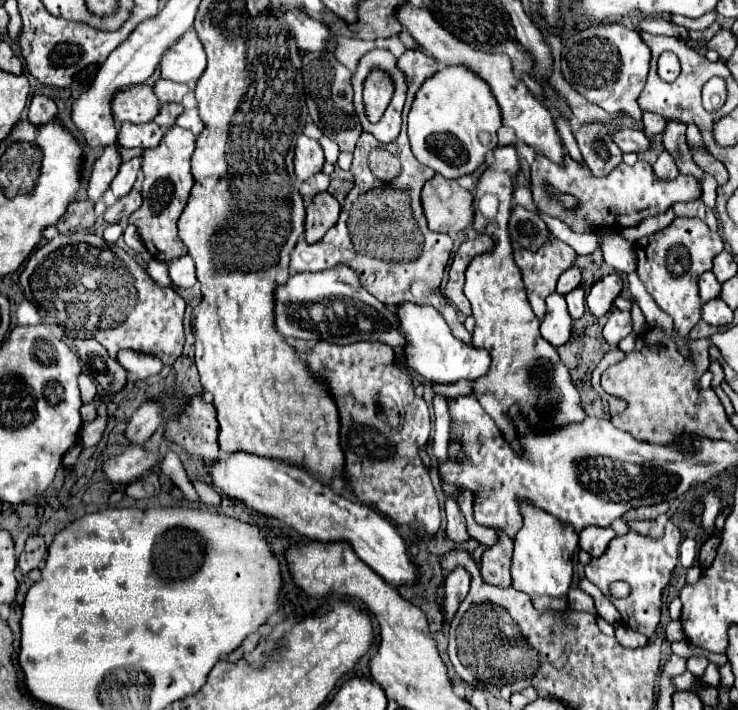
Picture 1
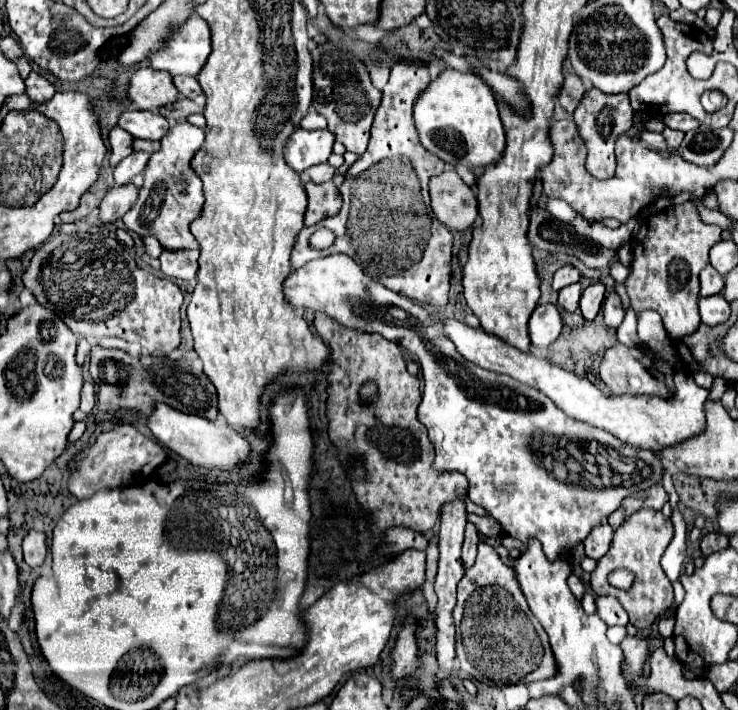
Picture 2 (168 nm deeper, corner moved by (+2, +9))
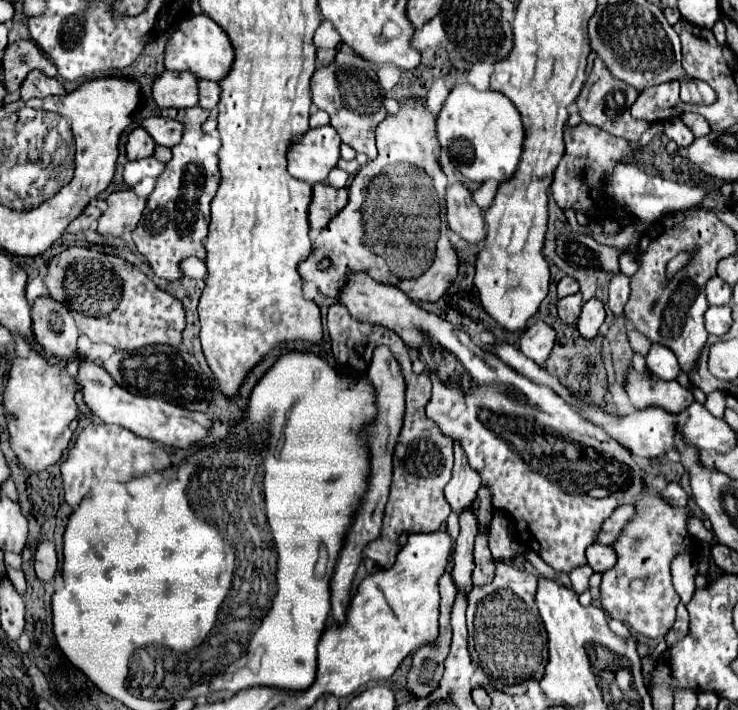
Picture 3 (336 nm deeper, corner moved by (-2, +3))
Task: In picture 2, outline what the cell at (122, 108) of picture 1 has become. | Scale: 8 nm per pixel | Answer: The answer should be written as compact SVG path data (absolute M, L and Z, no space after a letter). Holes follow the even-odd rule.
M152 66L140 68L132 76L128 94L130 100L138 104L140 110L154 110L178 98L178 90L172 82L172 74L154 70Z

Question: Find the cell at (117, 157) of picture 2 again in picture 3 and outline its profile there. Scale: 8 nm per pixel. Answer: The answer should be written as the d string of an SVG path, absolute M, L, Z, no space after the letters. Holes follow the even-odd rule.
M136 128L128 134L126 140L126 158L128 160L140 160L146 156L152 156L154 152L154 140L150 138L150 134L142 128Z

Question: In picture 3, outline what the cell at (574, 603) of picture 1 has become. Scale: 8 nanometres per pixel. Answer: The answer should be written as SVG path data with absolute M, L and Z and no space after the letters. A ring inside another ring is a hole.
M582 566L582 568L574 568L570 572L570 580L572 580L572 590L576 594L582 594L588 590L588 578L592 576L592 568L590 566Z

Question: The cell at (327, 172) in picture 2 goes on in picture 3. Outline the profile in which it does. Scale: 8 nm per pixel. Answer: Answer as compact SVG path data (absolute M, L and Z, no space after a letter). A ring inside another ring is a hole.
M334 168L328 176L328 184L332 184L332 188L344 188L348 182L348 174L340 168Z

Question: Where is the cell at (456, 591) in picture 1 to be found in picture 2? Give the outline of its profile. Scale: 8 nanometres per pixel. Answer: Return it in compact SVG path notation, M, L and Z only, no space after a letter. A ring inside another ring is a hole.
M466 524L466 540L464 540L464 546L462 546L462 560L464 560L466 568L470 568L474 564L478 542L480 542L478 528L474 524Z

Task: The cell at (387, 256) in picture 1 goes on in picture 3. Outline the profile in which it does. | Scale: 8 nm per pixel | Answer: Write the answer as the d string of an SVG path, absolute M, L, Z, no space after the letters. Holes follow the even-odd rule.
M410 98L400 104L396 114L388 114L378 124L376 160L352 178L346 208L316 236L310 256L298 266L300 278L314 280L324 296L336 298L338 286L352 270L398 286L414 302L436 302L452 286L458 274L458 256L446 236L446 174L438 164L440 146L432 120L426 102ZM324 258L330 258L330 266L320 270L318 264Z

